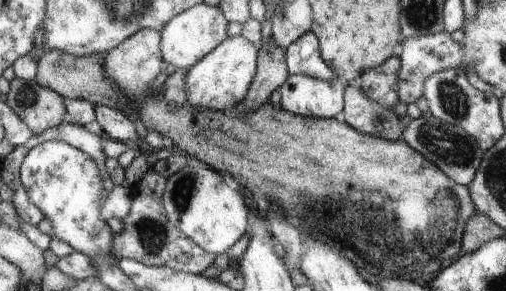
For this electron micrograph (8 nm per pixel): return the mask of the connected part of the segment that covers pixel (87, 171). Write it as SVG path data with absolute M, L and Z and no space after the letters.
M45 141L27 153L22 162L21 181L26 195L51 222L51 237L66 242L90 259L113 259L114 231L100 215L105 184L94 158L63 141Z

